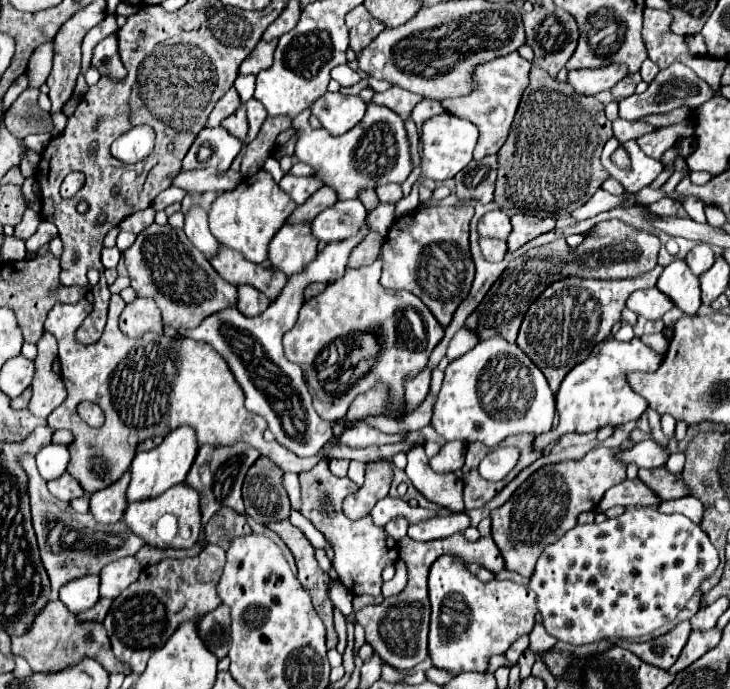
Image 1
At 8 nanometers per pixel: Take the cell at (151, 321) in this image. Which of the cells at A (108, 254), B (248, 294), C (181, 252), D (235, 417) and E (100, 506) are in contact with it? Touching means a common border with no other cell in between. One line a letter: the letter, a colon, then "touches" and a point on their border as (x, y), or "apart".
A: apart
B: apart
C: touches (156, 305)
D: touches (130, 336)
E: apart

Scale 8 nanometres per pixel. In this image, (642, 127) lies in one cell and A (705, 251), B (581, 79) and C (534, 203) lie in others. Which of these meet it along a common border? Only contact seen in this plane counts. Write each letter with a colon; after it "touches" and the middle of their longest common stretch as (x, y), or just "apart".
A: apart
B: apart
C: touches (612, 129)

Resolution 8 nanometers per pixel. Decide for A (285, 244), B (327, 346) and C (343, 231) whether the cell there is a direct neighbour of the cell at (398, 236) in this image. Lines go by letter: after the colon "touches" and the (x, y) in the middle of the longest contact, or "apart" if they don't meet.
A: apart
B: touches (408, 291)
C: apart

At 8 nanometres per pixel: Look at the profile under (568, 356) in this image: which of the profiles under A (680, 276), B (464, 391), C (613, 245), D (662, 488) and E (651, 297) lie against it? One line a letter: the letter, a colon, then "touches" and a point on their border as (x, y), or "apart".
A: touches (659, 276)
B: touches (536, 366)
C: touches (582, 277)
D: apart
E: touches (635, 291)

